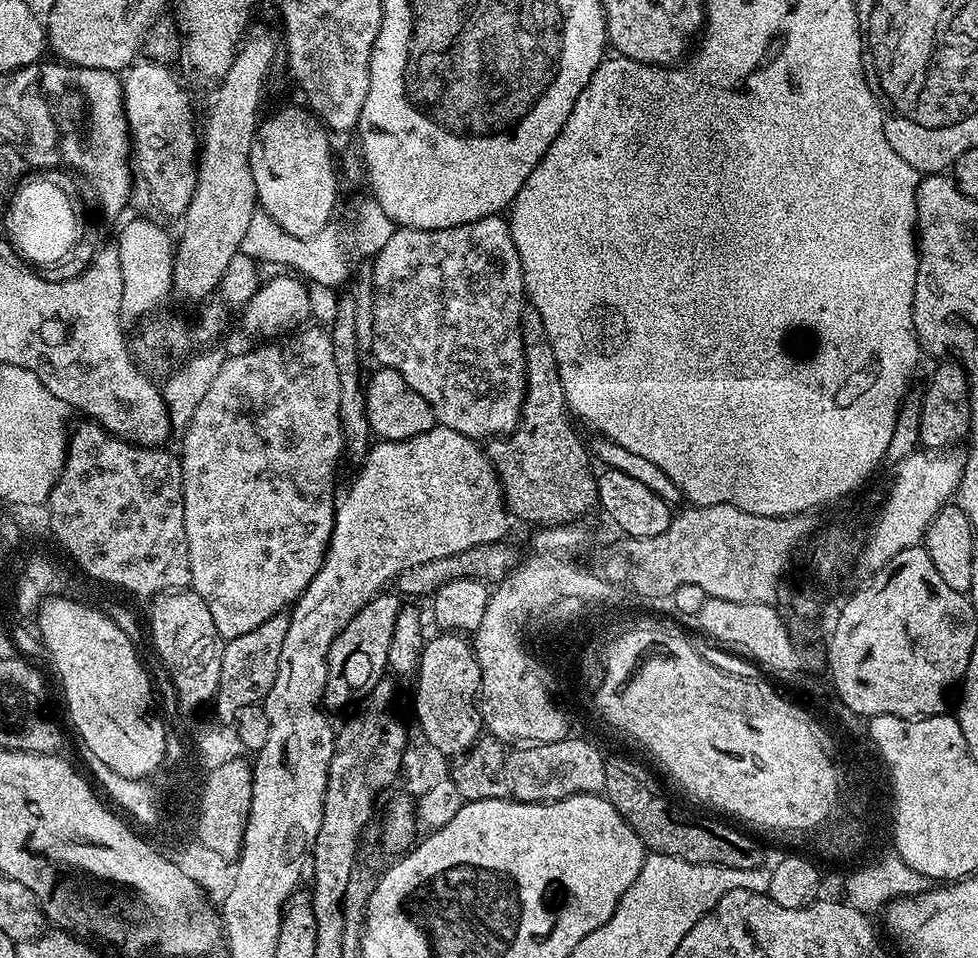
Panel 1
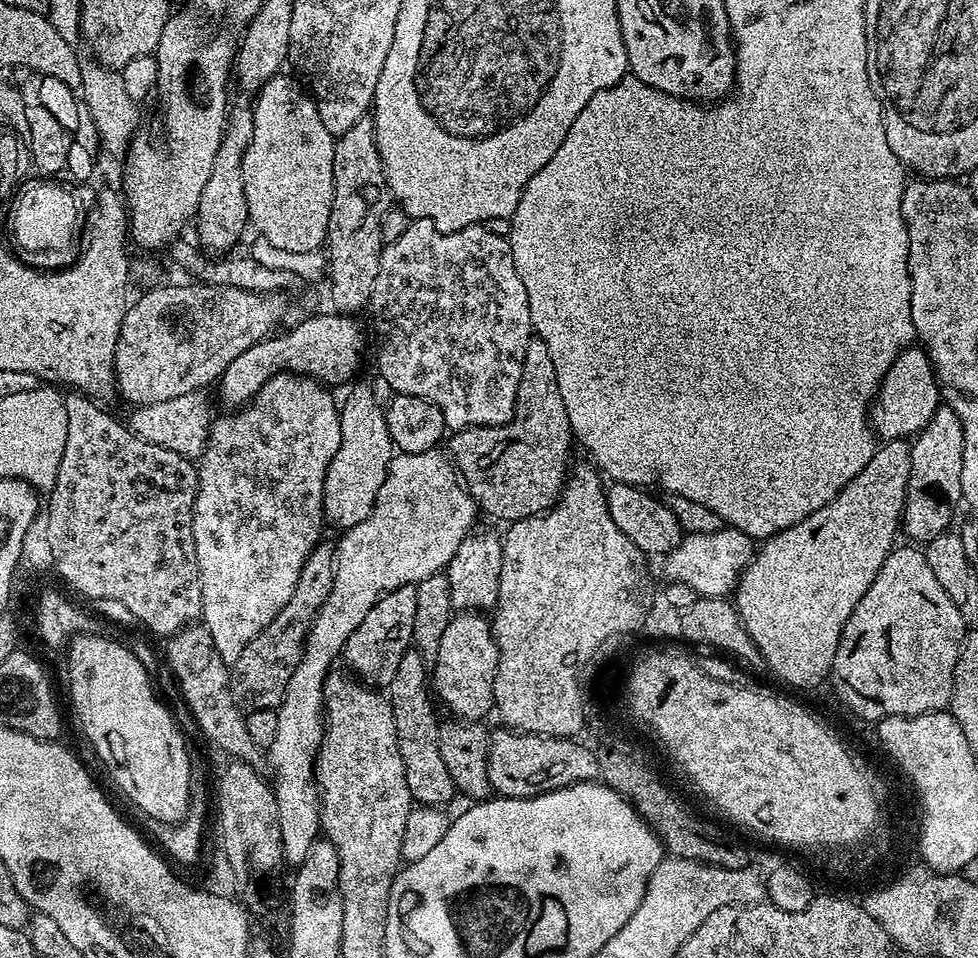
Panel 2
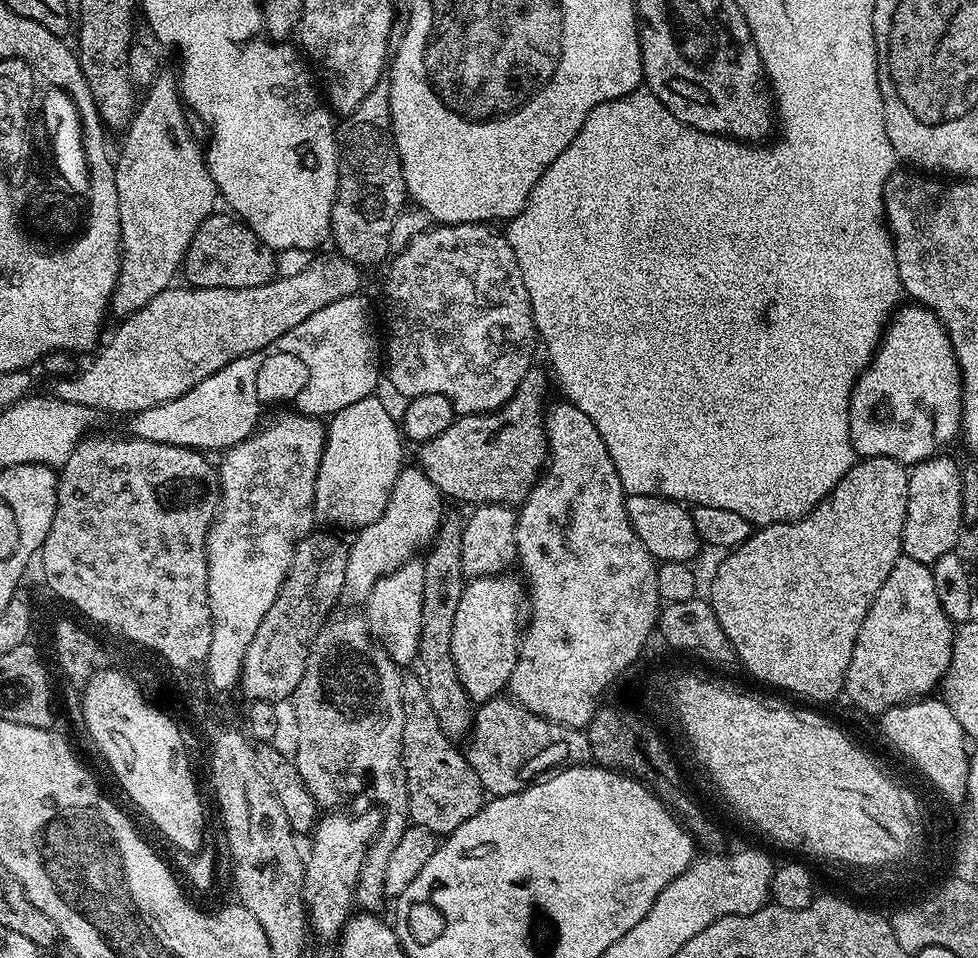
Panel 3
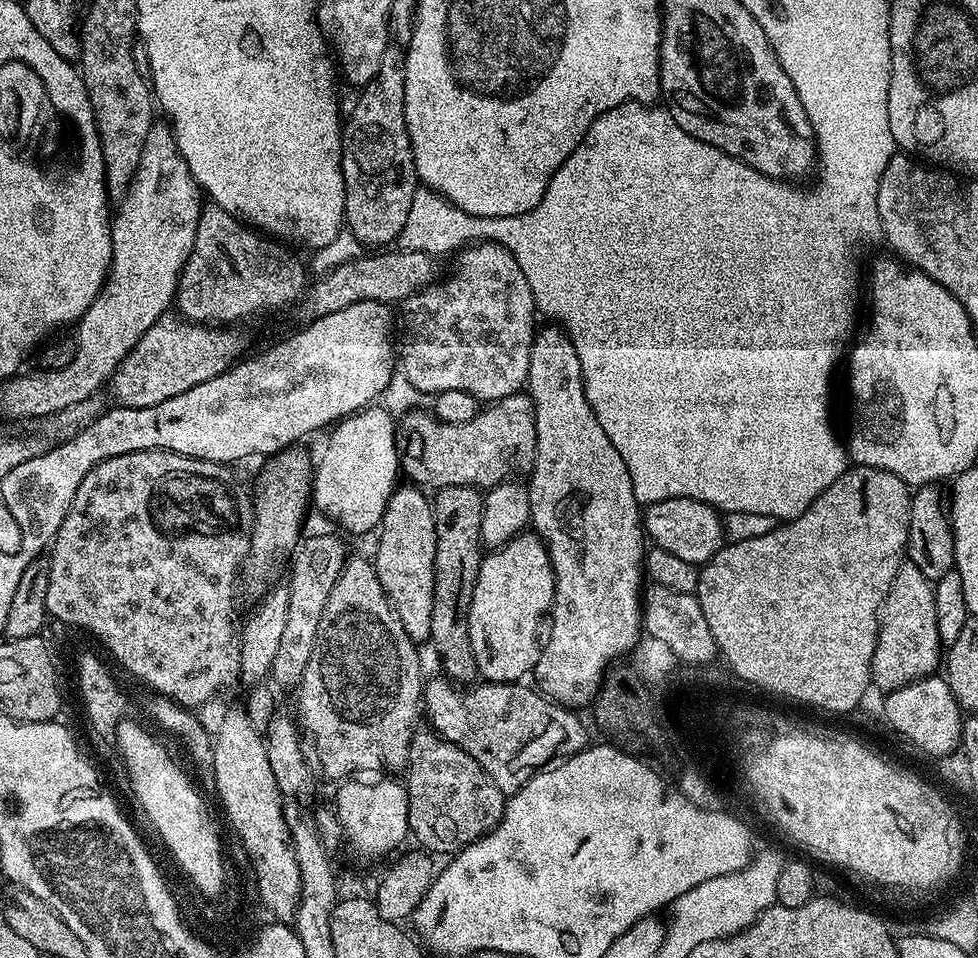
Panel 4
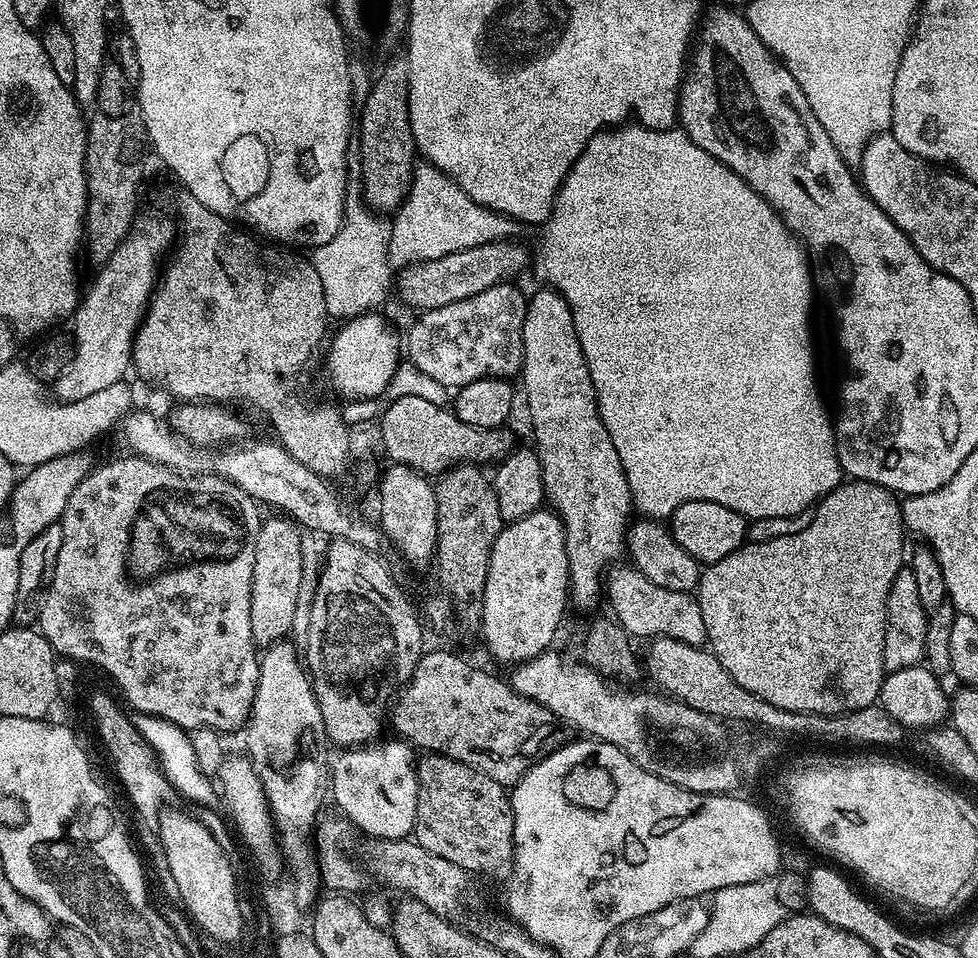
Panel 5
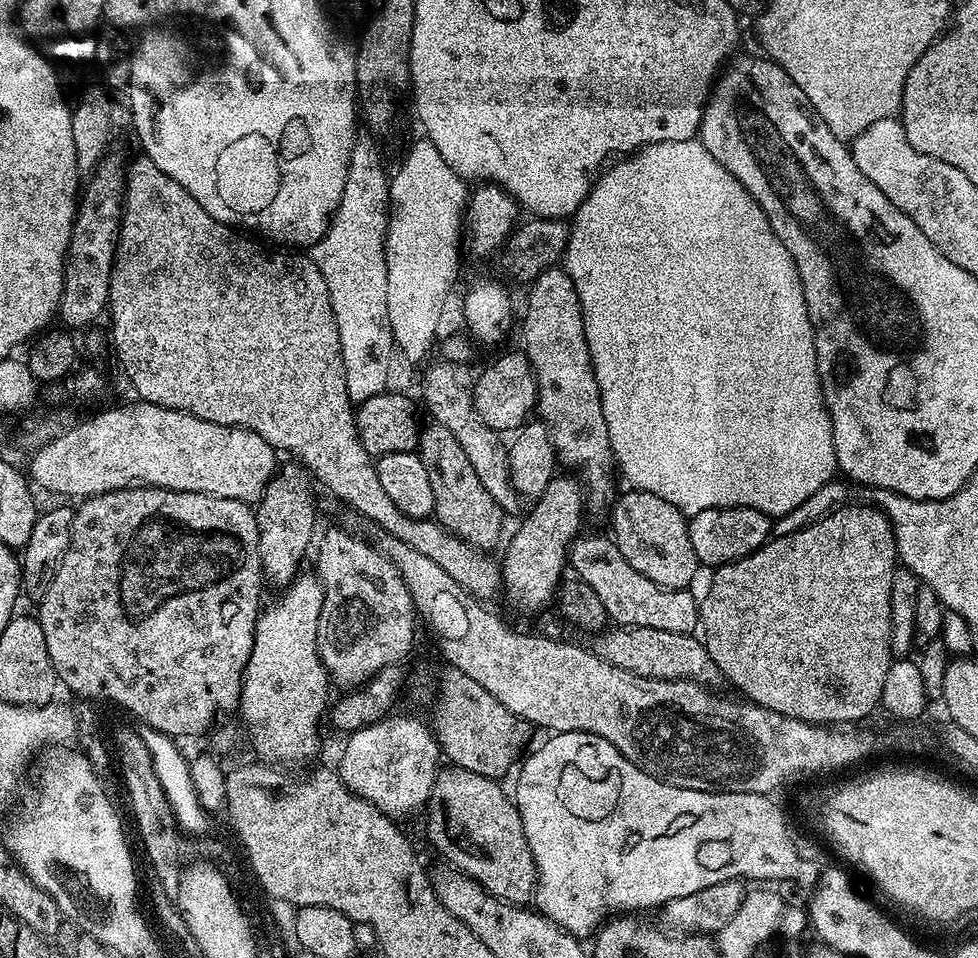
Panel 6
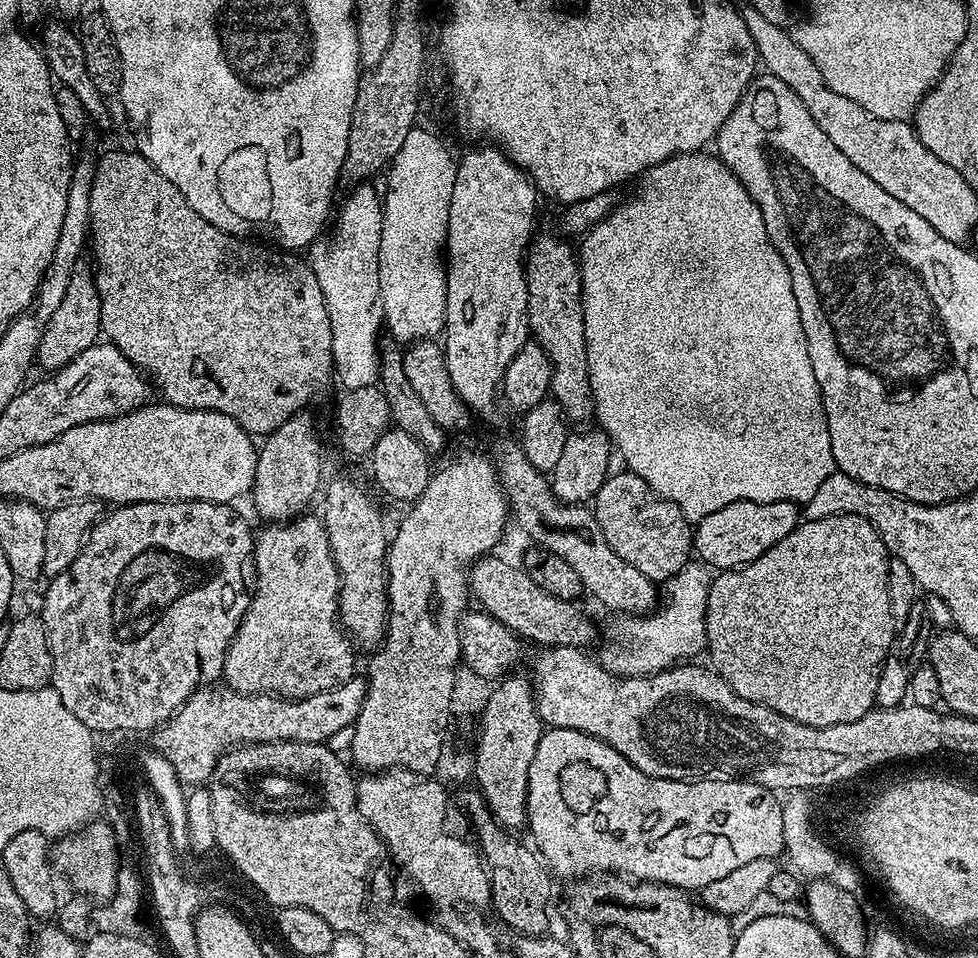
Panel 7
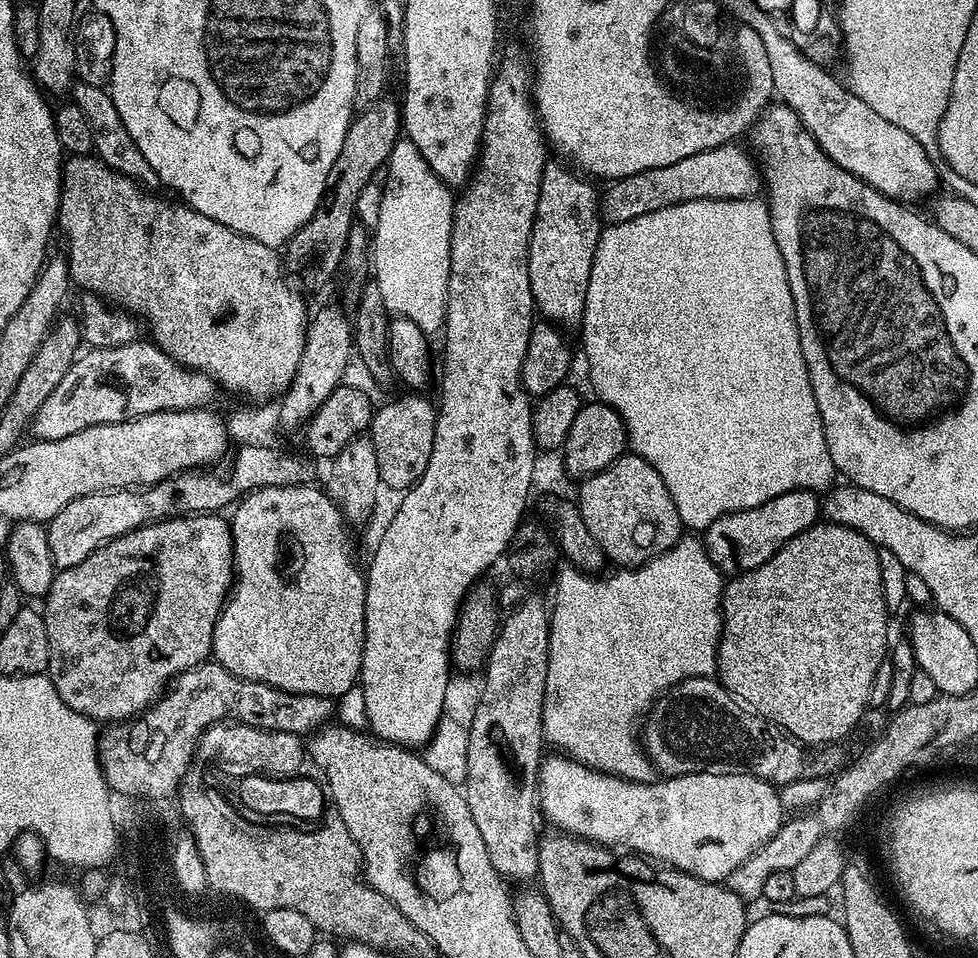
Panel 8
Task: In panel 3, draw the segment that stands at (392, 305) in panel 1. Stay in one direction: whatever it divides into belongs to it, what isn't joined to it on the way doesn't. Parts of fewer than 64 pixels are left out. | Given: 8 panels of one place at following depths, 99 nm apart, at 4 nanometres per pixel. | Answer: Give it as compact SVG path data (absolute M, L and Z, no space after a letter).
M487 223L483 224L441 224L439 226L429 226L424 231L419 232L412 241L406 245L405 248L399 249L391 257L390 263L392 265L388 268L388 277L384 280L384 316L388 319L388 346L386 342L386 380L393 384L398 391L404 395L404 398L411 398L414 396L421 396L422 394L442 394L452 404L453 413L462 416L473 416L479 412L494 412L497 408L501 408L510 397L516 393L518 386L522 382L522 378L527 374L532 360L532 347L537 347L538 337L536 335L536 327L534 326L534 318L532 317L532 303L526 294L526 282L522 282L522 270L518 270L518 258L514 258L514 250L507 235L499 236L495 232L495 227L489 226Z

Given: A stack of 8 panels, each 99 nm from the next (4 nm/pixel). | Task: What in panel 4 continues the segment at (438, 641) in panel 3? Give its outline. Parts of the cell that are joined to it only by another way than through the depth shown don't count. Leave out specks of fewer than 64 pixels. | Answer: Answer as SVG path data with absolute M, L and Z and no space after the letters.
M446 486L435 493L432 513L436 523L436 553L434 554L434 615L430 618L430 645L440 655L443 675L453 685L468 686L477 679L476 663L470 650L468 615L474 582L478 578L482 545L481 489L470 486Z

